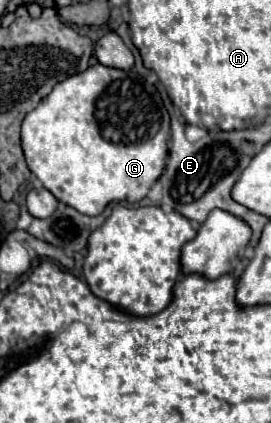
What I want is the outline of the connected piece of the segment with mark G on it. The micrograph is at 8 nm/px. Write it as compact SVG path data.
M103 64L89 66L85 72L65 78L21 124L21 144L29 170L59 202L87 216L101 214L109 202L133 204L143 200L165 170L167 140L169 114L155 86L141 80L135 72Z

